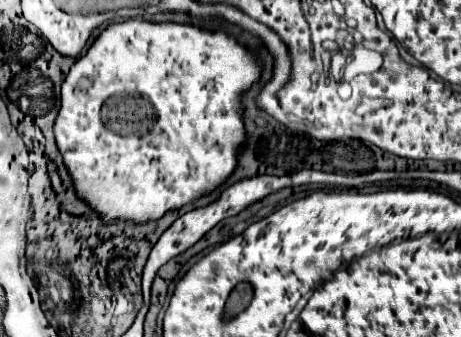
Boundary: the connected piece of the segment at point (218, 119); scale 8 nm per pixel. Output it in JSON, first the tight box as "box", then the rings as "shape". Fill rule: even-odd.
{"box":[54,19,262,225],"shape":[[[128,19],[120,23],[110,23],[90,45],[84,57],[80,57],[68,71],[62,83],[62,97],[60,97],[60,111],[54,121],[54,135],[56,135],[56,145],[58,151],[62,153],[64,165],[68,169],[68,175],[72,179],[76,197],[86,203],[102,221],[102,225],[110,225],[114,221],[130,221],[130,223],[148,223],[148,221],[158,221],[164,217],[168,211],[176,211],[188,203],[194,203],[194,199],[210,195],[214,189],[218,189],[236,169],[238,155],[248,143],[248,131],[244,125],[244,103],[242,95],[258,83],[262,77],[262,65],[258,63],[258,57],[254,51],[250,51],[244,43],[236,41],[228,31],[224,29],[200,29],[192,25],[182,25],[176,21],[164,21],[164,23],[154,23],[154,21],[144,21],[144,19]],[[170,171],[178,171],[178,175],[186,173],[184,177],[178,177],[178,183],[158,183],[158,177],[168,177]]]}

